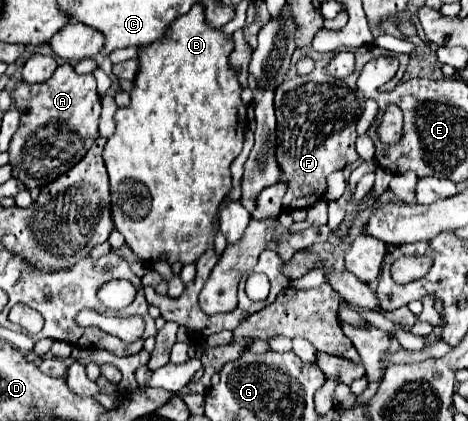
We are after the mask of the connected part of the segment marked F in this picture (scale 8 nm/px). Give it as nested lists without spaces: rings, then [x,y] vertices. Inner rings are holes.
[[[362,45],[358,49],[340,49],[352,51],[356,55],[356,69],[346,79],[336,79],[326,73],[328,53],[316,53],[311,46],[297,47],[291,59],[289,71],[276,89],[276,161],[280,167],[280,183],[284,183],[286,195],[282,199],[282,211],[308,209],[326,191],[326,177],[334,171],[344,169],[346,165],[358,159],[354,149],[356,143],[356,121],[364,111],[364,95],[356,89],[356,79],[362,67],[380,55],[394,55],[392,51],[380,49],[376,45]],[[308,55],[314,59],[316,67],[310,75],[296,75],[295,65],[298,57]]]

